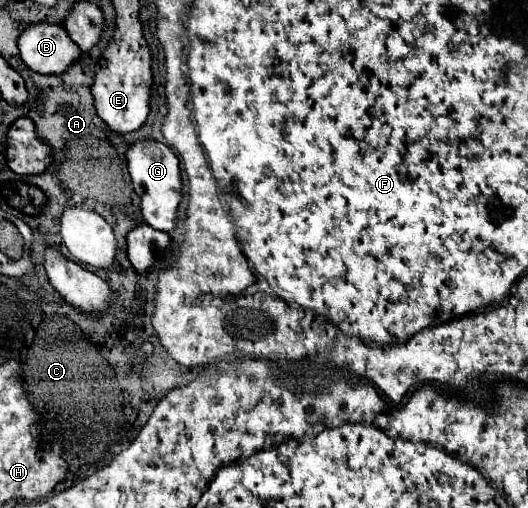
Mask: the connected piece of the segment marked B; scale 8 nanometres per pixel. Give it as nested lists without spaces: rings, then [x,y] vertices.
[[[42,22],[28,26],[20,34],[18,50],[30,70],[56,76],[64,74],[82,54],[62,26]]]

